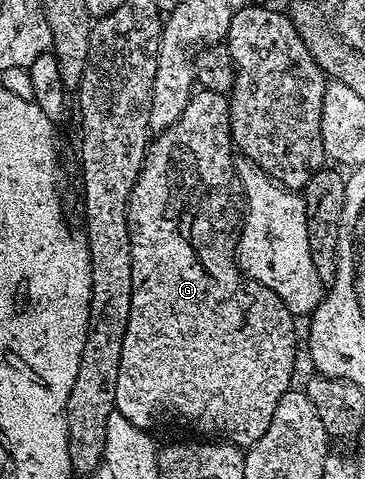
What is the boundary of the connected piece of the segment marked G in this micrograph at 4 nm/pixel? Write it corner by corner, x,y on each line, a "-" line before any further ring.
198,88
193,96
189,98
187,107
183,111
180,119
171,127
160,130
150,140
149,147
145,150
145,164
141,167
141,173
137,177
135,187
129,192
128,215
129,234
131,235
131,255
133,256
133,290
131,291
131,319
127,319
127,335
123,335
123,355
119,359
119,383
115,383
115,409
125,415
137,428
153,431
153,428
160,421
165,421
168,417
174,417
177,421
186,421
191,428
198,429
201,433
214,433
217,436
214,438
220,439
222,442
232,443
238,447
248,447
260,439
263,431
267,431
267,427
271,427
271,415
275,415
275,407
279,407
279,399
284,393
288,393
294,384
293,364
297,361
297,333
293,330
295,315
283,303
283,299
279,299
279,295
275,295
275,291
271,291
266,285
259,284
258,281
247,279
241,271
241,266
237,264
237,238
239,236
239,226
243,221
242,201
243,194
237,180
237,171
235,168
233,135
229,132
229,98
224,93
216,93
210,89

